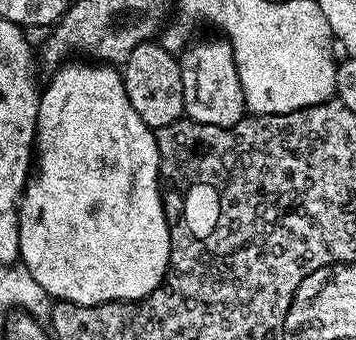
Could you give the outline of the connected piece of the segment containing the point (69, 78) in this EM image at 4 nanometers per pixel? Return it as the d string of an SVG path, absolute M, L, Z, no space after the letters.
M66 61L57 68L50 84L41 88L38 96L38 134L36 136L36 170L31 174L22 201L18 204L18 232L20 233L21 266L36 277L36 285L44 289L51 300L75 303L81 307L101 303L120 303L143 299L151 295L163 279L170 265L170 226L166 223L166 208L162 206L162 188L158 177L158 140L155 132L132 109L124 89L122 72L117 66L97 61Z

